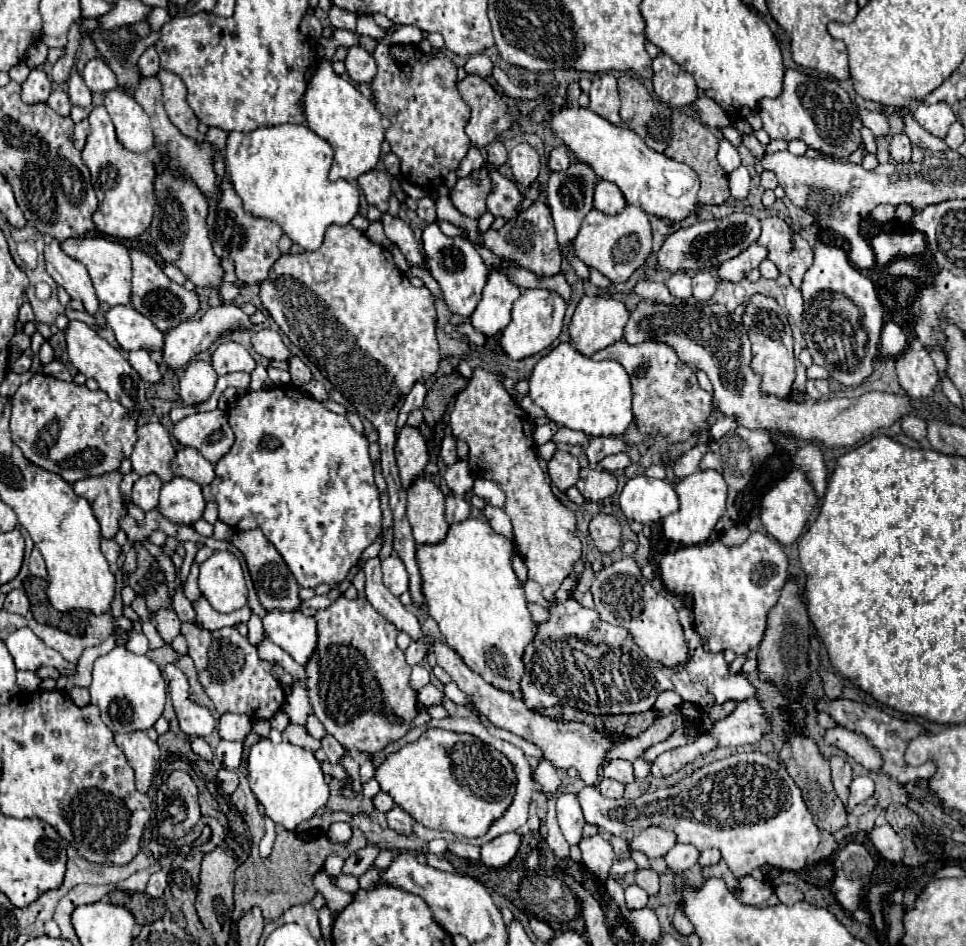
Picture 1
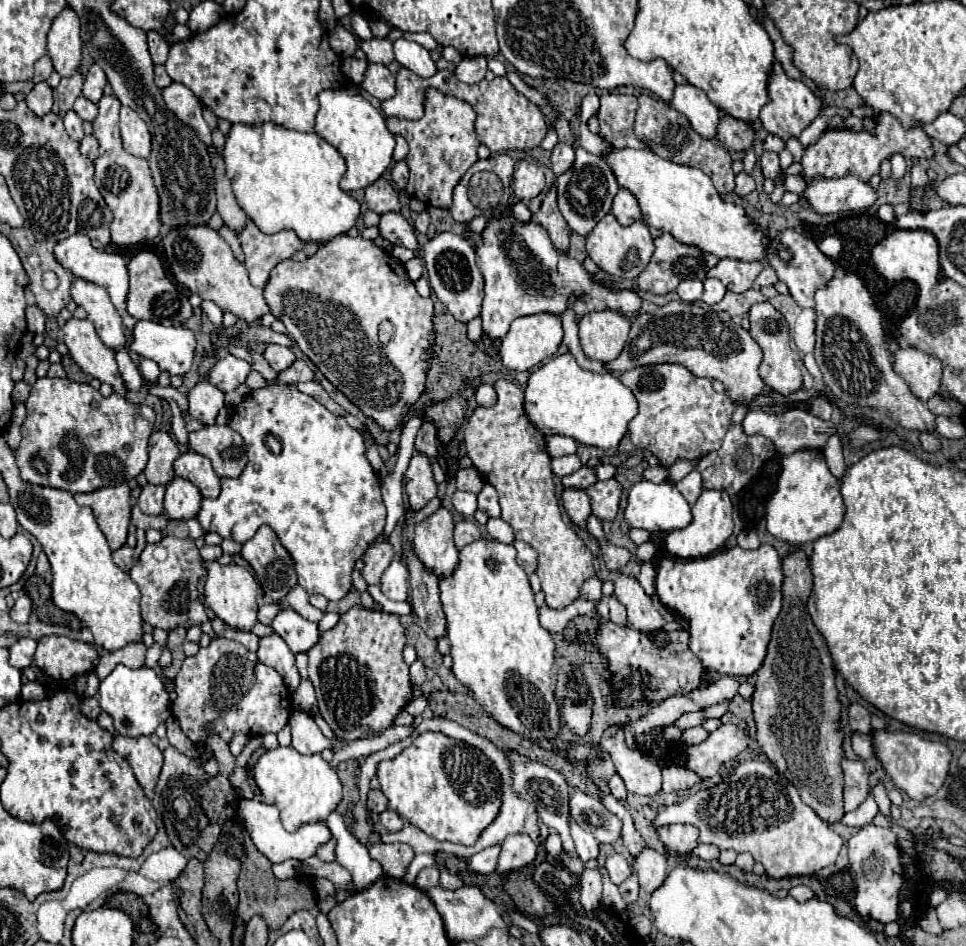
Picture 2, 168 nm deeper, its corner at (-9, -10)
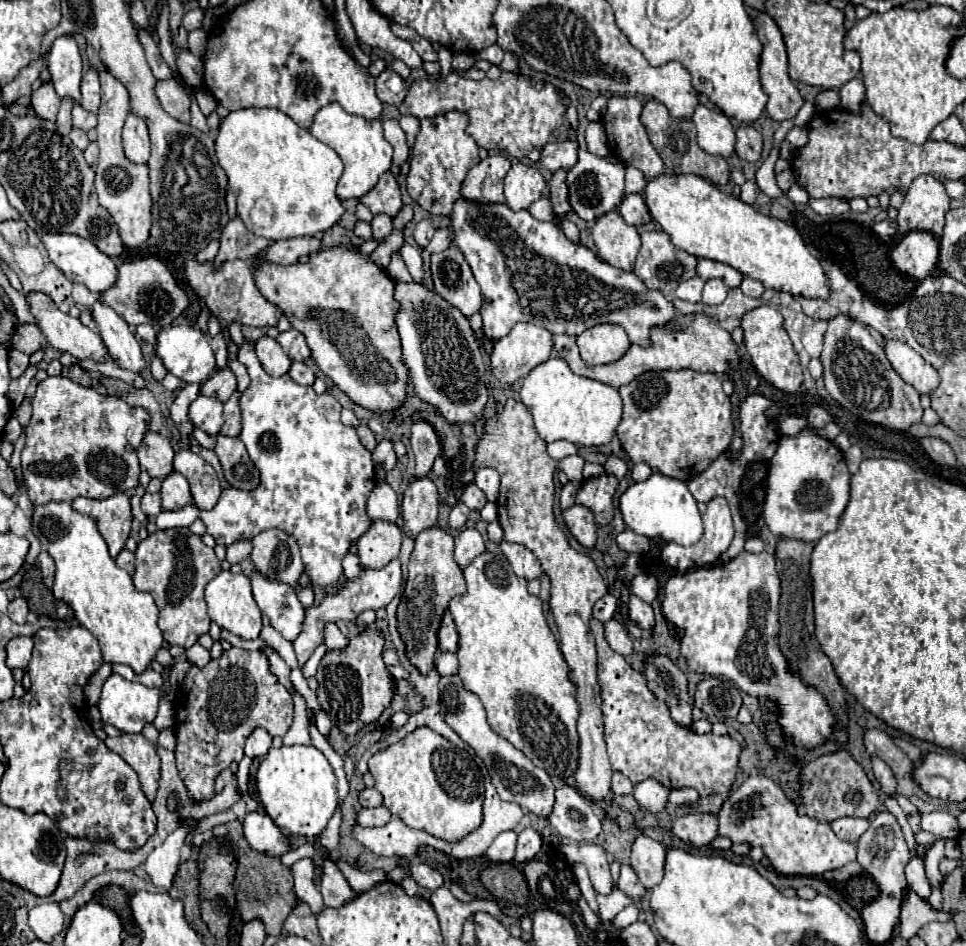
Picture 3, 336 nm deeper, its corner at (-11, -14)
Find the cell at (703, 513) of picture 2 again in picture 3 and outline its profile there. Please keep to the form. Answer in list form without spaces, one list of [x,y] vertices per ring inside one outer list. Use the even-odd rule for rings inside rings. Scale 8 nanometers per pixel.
[[[715,497],[707,503],[707,511],[703,513],[705,533],[703,537],[691,545],[681,547],[675,543],[667,543],[661,551],[661,559],[673,567],[675,571],[689,571],[697,567],[707,567],[717,563],[717,559],[727,551],[733,541],[733,521],[729,505],[723,497]]]

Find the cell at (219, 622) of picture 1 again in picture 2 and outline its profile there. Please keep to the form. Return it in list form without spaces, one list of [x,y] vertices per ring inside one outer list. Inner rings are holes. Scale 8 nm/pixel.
[[[263,605],[261,609],[258,609],[257,619],[261,623],[265,623],[265,625],[269,625],[271,623],[271,619],[279,613],[279,611],[283,611],[283,609],[287,609],[287,605]]]

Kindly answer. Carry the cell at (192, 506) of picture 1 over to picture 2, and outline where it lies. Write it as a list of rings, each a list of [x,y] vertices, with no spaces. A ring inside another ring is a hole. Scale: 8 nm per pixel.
[[[175,477],[167,485],[165,493],[165,513],[169,519],[175,521],[189,521],[195,519],[201,507],[201,491],[187,479]]]

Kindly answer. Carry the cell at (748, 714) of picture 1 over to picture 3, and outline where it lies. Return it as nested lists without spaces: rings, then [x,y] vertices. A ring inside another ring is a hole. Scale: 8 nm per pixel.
[[[591,619],[591,631],[597,641],[597,681],[603,699],[601,713],[611,769],[627,775],[633,783],[657,779],[669,789],[693,787],[701,797],[727,793],[739,771],[741,745],[729,735],[699,735],[689,727],[673,723],[667,705],[647,689],[645,677],[609,647],[603,635],[603,623]]]

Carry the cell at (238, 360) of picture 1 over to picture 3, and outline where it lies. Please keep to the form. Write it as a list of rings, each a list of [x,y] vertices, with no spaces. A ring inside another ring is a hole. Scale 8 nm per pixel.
[[[225,367],[225,369],[219,369],[217,375],[213,375],[209,381],[205,381],[201,385],[199,393],[207,395],[207,397],[217,397],[219,401],[225,403],[233,395],[235,389],[237,389],[235,375],[233,375],[233,371],[229,367]]]

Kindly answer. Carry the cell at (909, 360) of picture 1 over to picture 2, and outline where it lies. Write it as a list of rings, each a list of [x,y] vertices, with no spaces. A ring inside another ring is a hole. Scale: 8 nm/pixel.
[[[899,349],[895,353],[895,371],[911,387],[911,393],[927,403],[941,387],[941,361],[919,351],[919,349]]]

